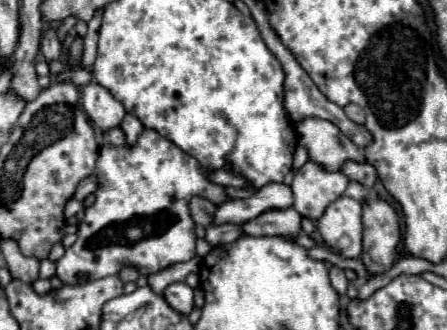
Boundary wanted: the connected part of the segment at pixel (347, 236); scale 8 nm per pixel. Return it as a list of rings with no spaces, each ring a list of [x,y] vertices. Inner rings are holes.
[[[340,197],[334,201],[322,219],[316,223],[324,243],[330,251],[358,259],[362,253],[362,203],[352,197]]]

